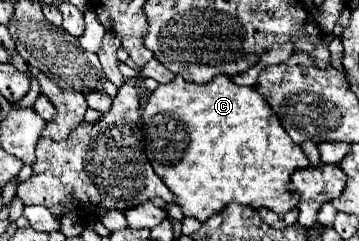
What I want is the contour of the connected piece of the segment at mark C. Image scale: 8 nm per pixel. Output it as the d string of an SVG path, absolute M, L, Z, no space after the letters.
M217 75L205 85L187 83L181 77L175 77L171 83L159 85L151 93L141 121L145 133L145 153L155 173L177 197L177 205L185 217L195 217L203 223L213 213L225 209L231 201L253 209L265 207L277 215L297 207L297 197L287 191L287 183L291 173L309 167L309 161L301 153L301 147L291 141L285 129L281 129L281 123L273 117L273 111L253 87L239 87L227 75Z

